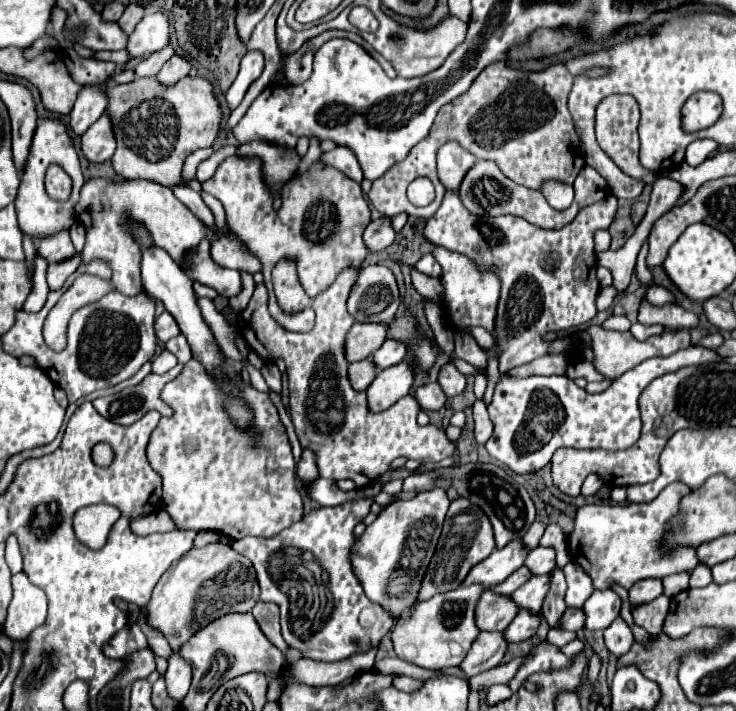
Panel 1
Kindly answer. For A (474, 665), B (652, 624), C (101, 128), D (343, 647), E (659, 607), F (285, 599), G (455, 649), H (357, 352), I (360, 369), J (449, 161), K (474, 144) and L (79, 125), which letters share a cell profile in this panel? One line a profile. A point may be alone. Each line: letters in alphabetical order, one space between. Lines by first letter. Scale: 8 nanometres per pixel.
A
B E
C
D F
G
H
I
J
K
L

